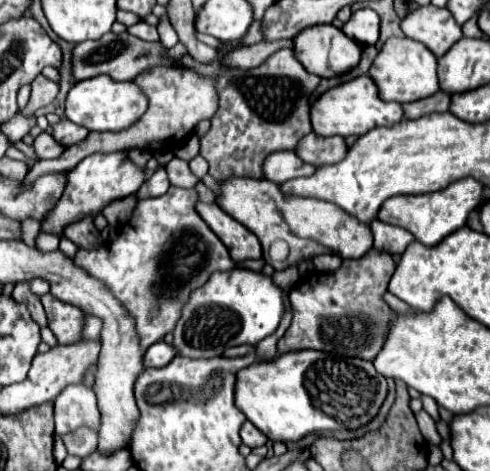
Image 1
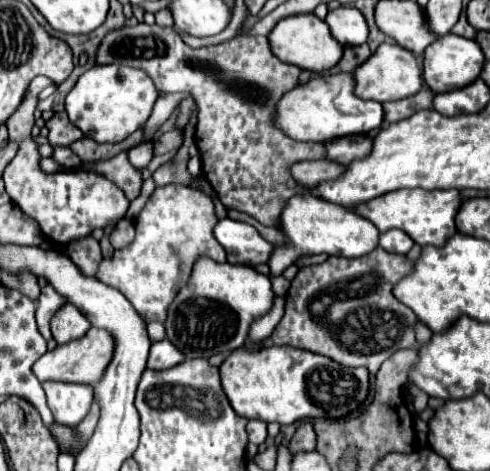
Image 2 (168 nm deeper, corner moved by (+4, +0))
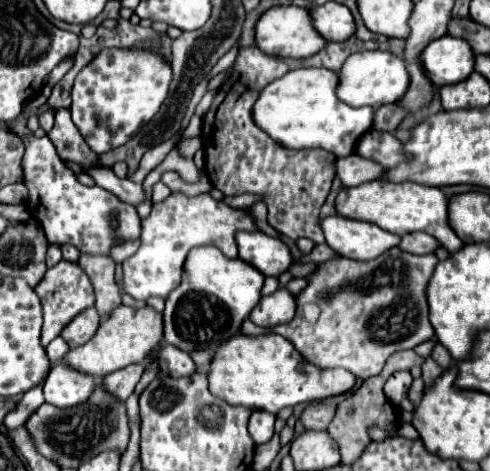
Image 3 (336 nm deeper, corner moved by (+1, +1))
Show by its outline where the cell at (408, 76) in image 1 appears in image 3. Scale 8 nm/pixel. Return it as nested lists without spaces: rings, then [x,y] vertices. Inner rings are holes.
[[[372,50],[350,54],[338,72],[338,98],[350,106],[384,106],[400,100],[408,88],[410,76],[406,72],[404,60],[392,52]]]

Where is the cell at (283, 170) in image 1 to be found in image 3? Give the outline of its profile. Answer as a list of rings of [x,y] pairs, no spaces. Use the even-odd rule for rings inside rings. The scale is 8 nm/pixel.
[[[358,154],[336,160],[336,176],[342,180],[344,186],[360,186],[364,182],[378,180],[382,172],[386,170],[380,168],[380,164],[374,164],[374,160],[366,160]]]

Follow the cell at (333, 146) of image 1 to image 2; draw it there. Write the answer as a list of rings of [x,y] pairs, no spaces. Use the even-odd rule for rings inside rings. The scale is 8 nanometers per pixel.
[[[351,135],[351,137],[329,139],[323,145],[325,145],[325,159],[327,161],[347,165],[353,159],[365,157],[369,153],[371,137],[367,137],[367,135]]]

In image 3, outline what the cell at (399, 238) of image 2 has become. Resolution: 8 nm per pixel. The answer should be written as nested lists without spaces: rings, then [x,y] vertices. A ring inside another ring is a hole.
[[[414,232],[414,234],[402,236],[400,248],[402,248],[404,252],[410,252],[410,254],[432,254],[436,248],[440,248],[440,244],[438,244],[438,240],[432,238],[430,234]]]

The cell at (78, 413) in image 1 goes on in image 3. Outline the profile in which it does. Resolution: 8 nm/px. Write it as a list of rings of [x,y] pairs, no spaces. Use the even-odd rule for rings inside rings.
[[[60,362],[50,368],[44,384],[44,396],[46,402],[68,408],[88,400],[94,392],[94,386],[92,376],[86,376],[86,372],[74,372],[74,368],[70,368],[66,362]]]

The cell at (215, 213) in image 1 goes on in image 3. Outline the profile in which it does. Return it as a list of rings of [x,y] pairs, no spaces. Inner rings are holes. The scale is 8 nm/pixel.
[[[238,232],[236,242],[240,258],[258,268],[264,276],[278,278],[292,264],[290,248],[282,240],[270,238],[264,232]]]

